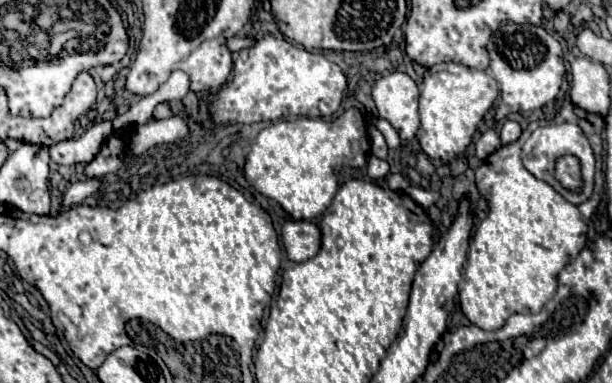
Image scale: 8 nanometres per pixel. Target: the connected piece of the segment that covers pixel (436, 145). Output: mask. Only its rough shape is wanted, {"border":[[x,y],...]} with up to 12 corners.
{"border":[[425,71],[421,149],[451,161],[499,95],[485,71]]}

